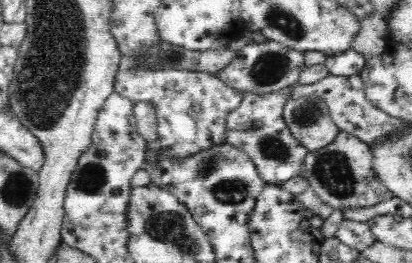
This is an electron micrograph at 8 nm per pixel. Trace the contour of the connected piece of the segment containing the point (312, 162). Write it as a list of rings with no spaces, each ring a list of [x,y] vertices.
[[[340,131],[335,141],[324,148],[308,152],[303,173],[317,197],[335,209],[331,217],[339,215],[337,221],[341,221],[341,211],[344,209],[369,207],[394,197],[373,170],[373,152],[370,145],[345,131]]]

